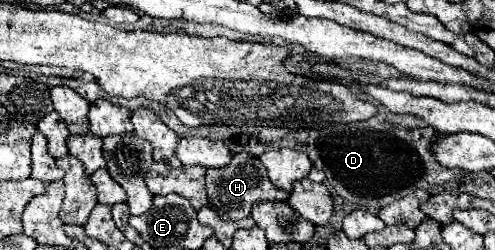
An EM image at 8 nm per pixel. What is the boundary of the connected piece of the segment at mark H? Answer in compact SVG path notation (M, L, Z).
M246 151L236 153L232 157L230 165L226 165L226 167L208 169L206 171L206 189L208 189L210 207L216 209L216 213L220 213L220 217L232 219L232 221L250 217L252 205L256 201L286 201L288 199L288 193L284 189L278 189L270 183L260 159L248 155Z

